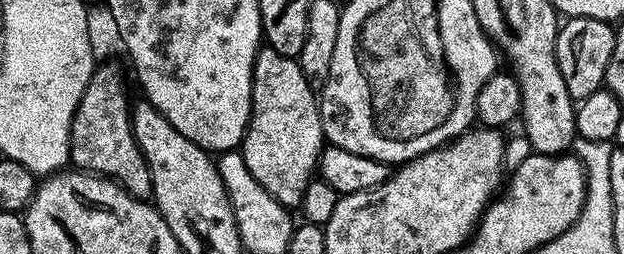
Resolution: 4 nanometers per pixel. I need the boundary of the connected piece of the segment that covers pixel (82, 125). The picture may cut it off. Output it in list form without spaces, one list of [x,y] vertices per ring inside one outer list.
[[[98,64],[83,91],[83,99],[73,116],[69,159],[78,170],[107,177],[122,185],[133,197],[149,199],[153,196],[151,171],[133,134],[131,96],[125,90],[120,71],[113,65]]]

